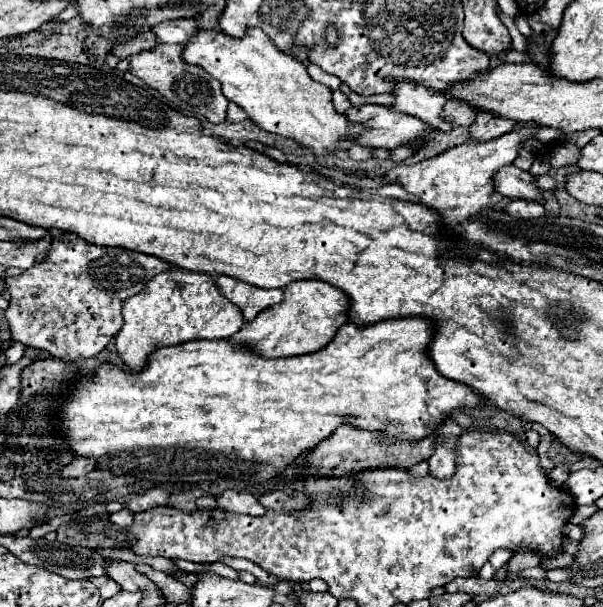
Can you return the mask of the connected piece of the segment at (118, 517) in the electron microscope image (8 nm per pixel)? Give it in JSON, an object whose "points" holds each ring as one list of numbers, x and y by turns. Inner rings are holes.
{"points":[[123,508,123,510,115,512,115,514,109,514,109,520,115,522,117,526,121,526,121,528,127,528,133,522,133,512,129,512,127,508]]}

